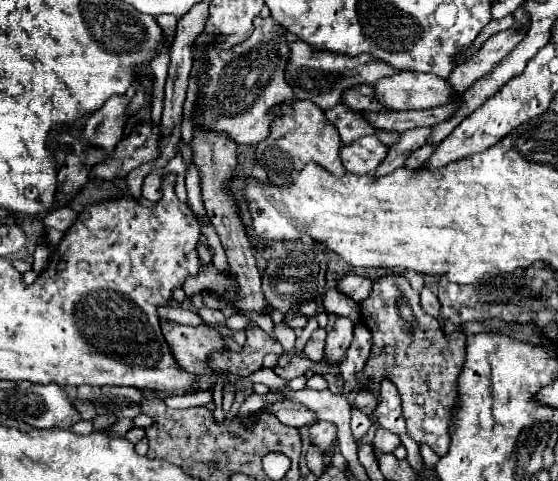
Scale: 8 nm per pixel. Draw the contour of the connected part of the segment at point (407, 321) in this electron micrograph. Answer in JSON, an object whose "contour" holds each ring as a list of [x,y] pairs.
{"contour":[[[388,273],[372,281],[370,295],[360,301],[362,319],[374,335],[374,347],[364,371],[360,373],[360,387],[372,389],[378,397],[378,385],[388,375],[398,387],[408,433],[418,443],[428,443],[434,451],[448,451],[450,423],[458,397],[458,377],[466,357],[466,333],[454,331],[446,337],[438,321],[426,315],[420,307],[418,293],[400,273]]]}

